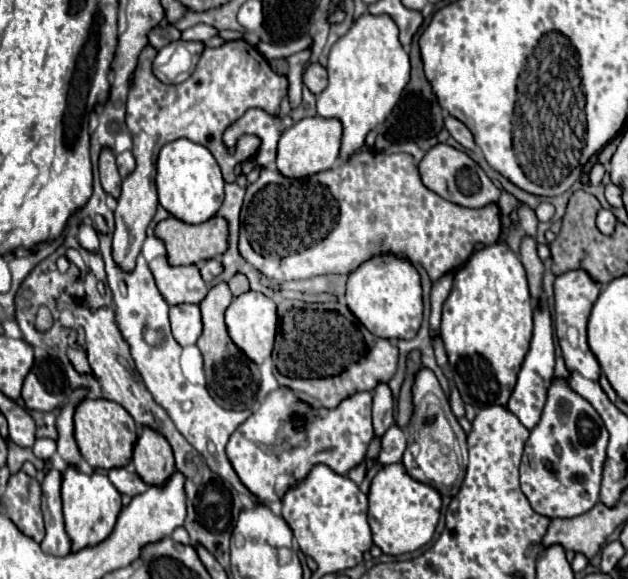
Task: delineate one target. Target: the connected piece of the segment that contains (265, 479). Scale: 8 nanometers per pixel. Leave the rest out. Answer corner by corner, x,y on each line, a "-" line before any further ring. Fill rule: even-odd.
279,387
235,429
227,443
227,457
241,483
255,497
263,503
275,503
283,501
287,489
299,485
319,463
325,463
339,475
347,475
367,457
367,445
373,435
371,393
355,393
355,397
347,397
335,409
317,409
291,389

